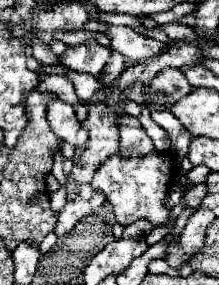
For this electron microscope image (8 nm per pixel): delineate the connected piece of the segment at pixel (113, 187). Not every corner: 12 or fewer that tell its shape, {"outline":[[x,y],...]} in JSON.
{"outline":[[115,155],[93,187],[117,223],[169,221],[171,155]]}

